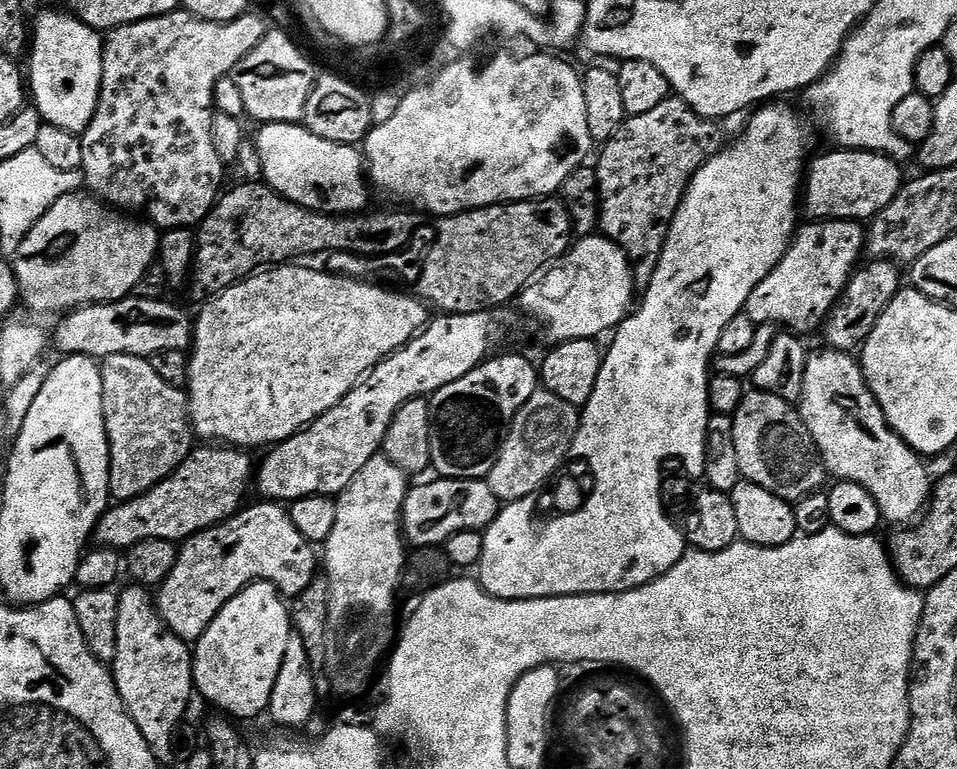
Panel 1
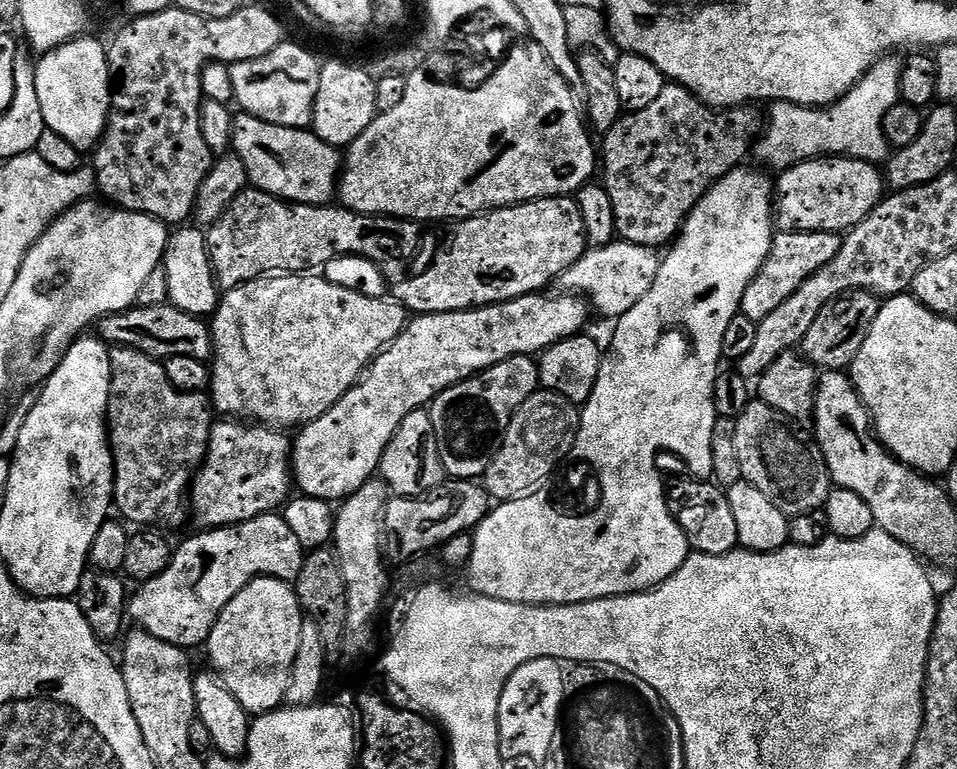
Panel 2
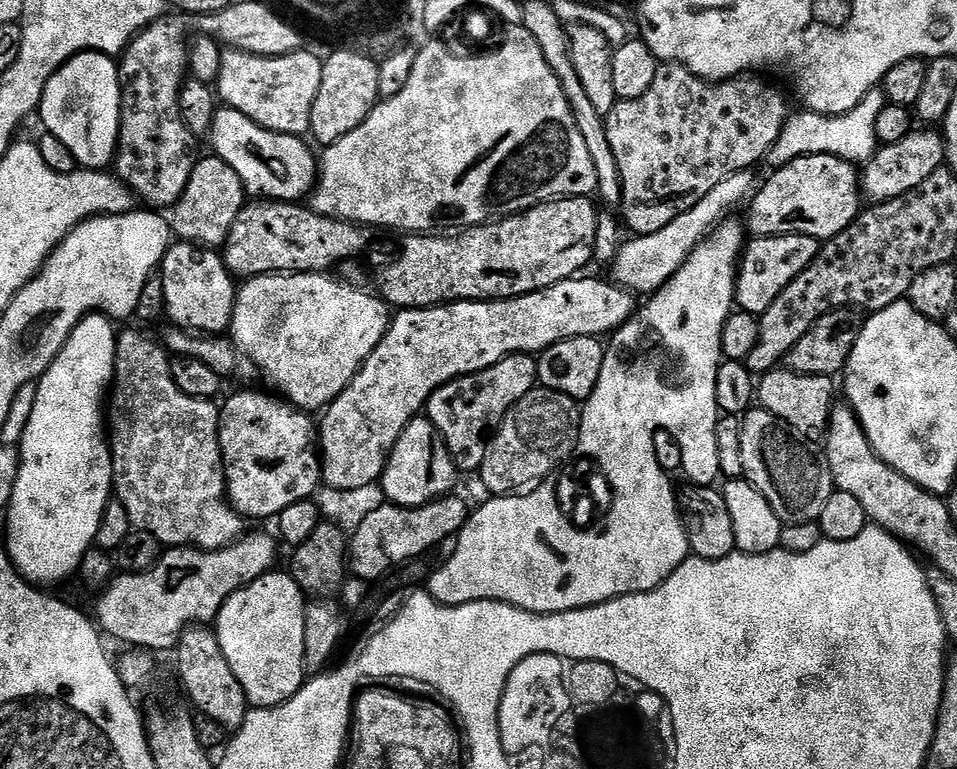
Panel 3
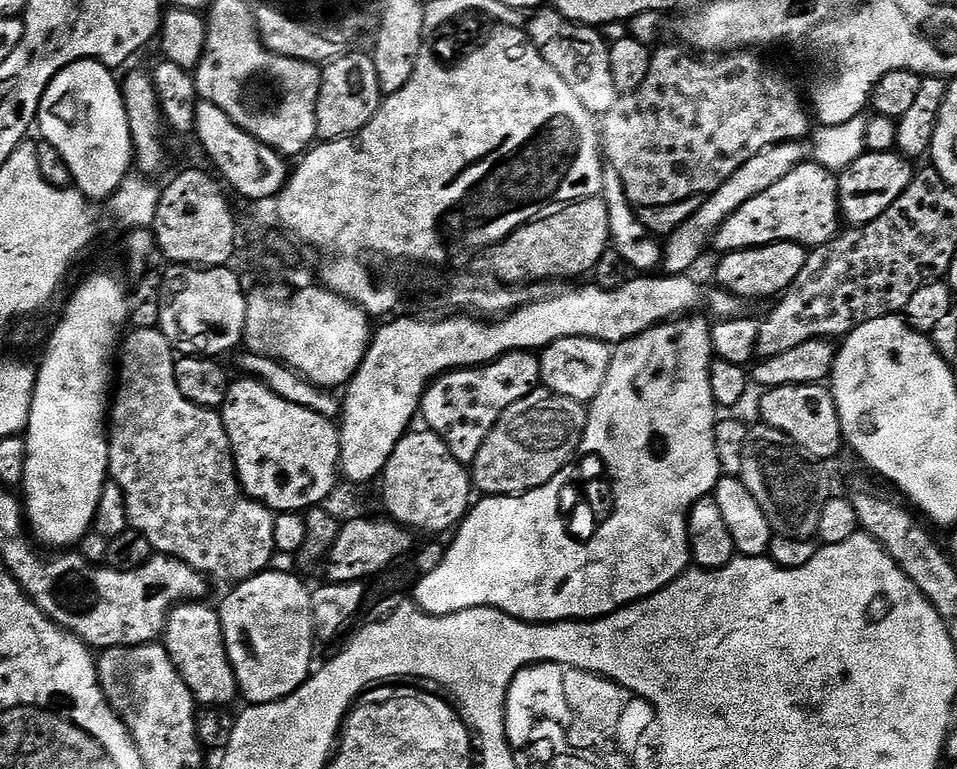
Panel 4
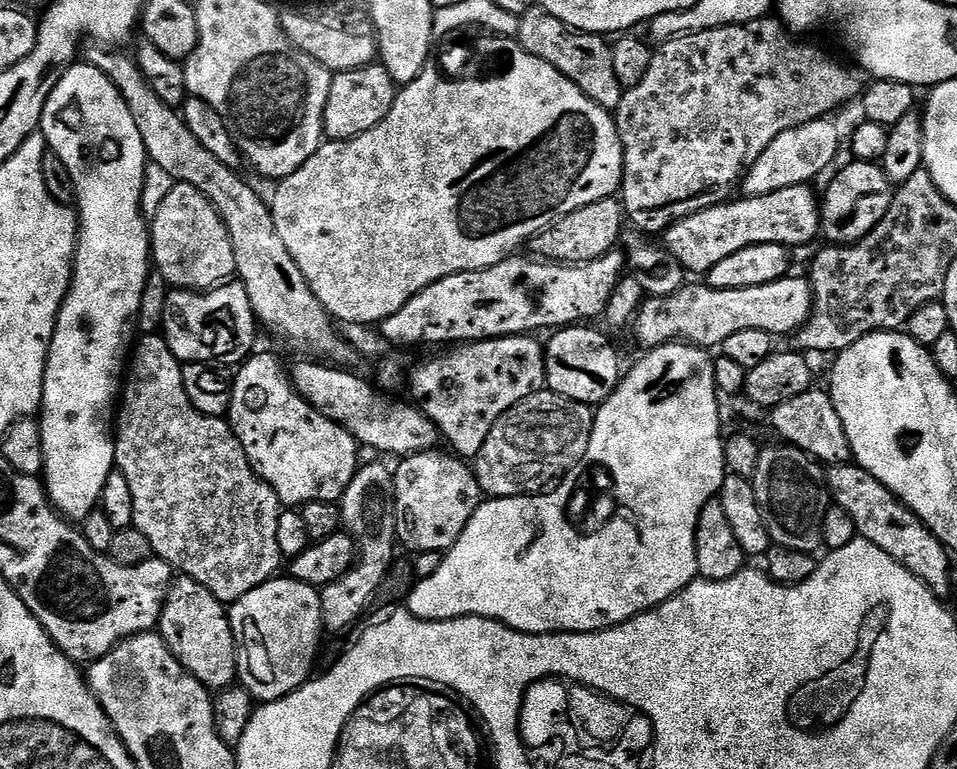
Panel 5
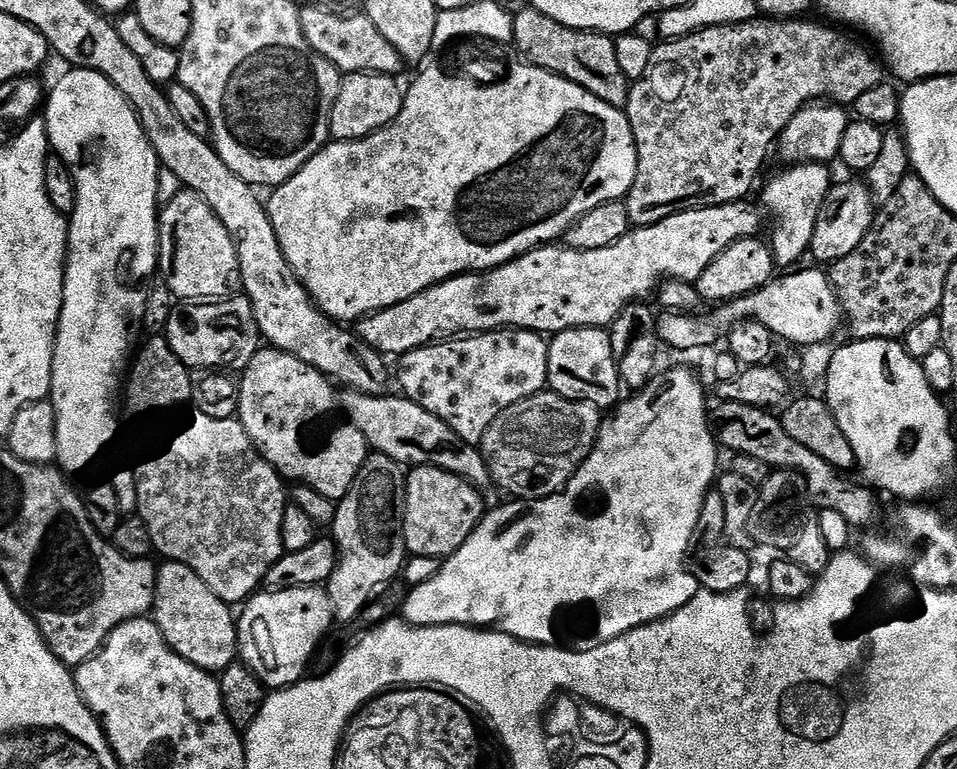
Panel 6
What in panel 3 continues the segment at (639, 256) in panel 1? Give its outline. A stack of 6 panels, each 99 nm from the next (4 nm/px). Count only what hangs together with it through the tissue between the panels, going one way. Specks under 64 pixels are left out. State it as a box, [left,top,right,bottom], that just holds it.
[604,62,790,236]

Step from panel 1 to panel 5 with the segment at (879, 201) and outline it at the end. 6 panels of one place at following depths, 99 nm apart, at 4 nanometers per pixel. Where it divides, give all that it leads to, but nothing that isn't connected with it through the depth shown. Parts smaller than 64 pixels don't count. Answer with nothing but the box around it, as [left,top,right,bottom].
[663,184,820,274]

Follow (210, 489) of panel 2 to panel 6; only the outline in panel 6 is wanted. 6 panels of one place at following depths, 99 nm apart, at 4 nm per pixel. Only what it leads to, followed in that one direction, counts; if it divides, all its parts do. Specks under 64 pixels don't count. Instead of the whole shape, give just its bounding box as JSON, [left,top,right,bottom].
[238,346,370,502]

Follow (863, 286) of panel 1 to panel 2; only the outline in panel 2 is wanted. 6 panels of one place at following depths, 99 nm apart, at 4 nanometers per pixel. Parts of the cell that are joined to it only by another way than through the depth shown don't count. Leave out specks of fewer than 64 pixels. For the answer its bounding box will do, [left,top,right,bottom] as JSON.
[799,292,882,370]

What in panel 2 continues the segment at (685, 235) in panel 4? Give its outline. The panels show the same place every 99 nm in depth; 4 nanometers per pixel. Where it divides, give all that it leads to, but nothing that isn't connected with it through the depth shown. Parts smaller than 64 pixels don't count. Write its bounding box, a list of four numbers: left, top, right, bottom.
[558,239,661,318]

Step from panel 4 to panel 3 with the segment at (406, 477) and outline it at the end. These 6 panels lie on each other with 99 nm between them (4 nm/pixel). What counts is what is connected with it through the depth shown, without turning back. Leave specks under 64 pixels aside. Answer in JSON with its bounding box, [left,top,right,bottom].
[378,418,456,508]

